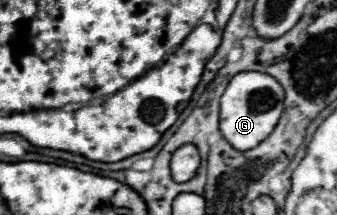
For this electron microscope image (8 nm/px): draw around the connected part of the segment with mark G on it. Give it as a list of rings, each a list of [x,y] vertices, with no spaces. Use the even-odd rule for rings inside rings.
[[[258,71],[238,73],[230,79],[220,101],[220,131],[234,149],[238,151],[254,149],[262,139],[266,139],[274,131],[282,115],[282,109],[284,89],[274,77]]]

